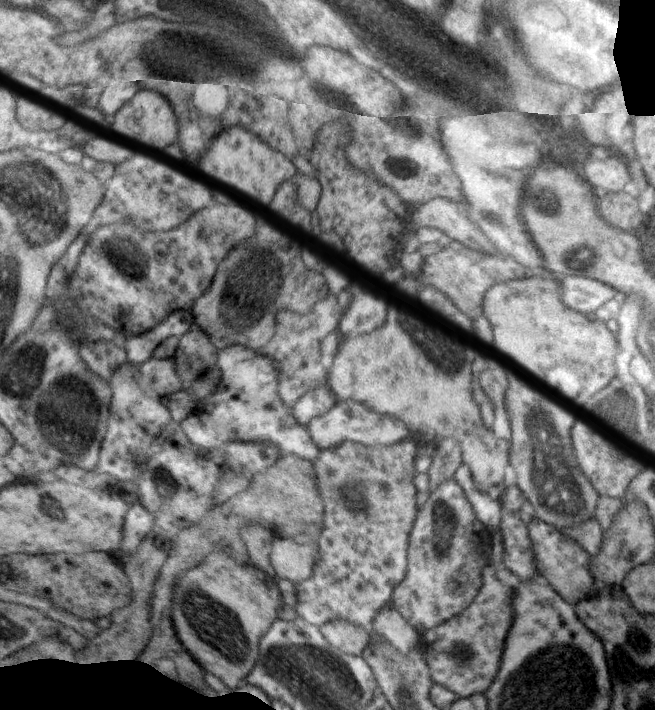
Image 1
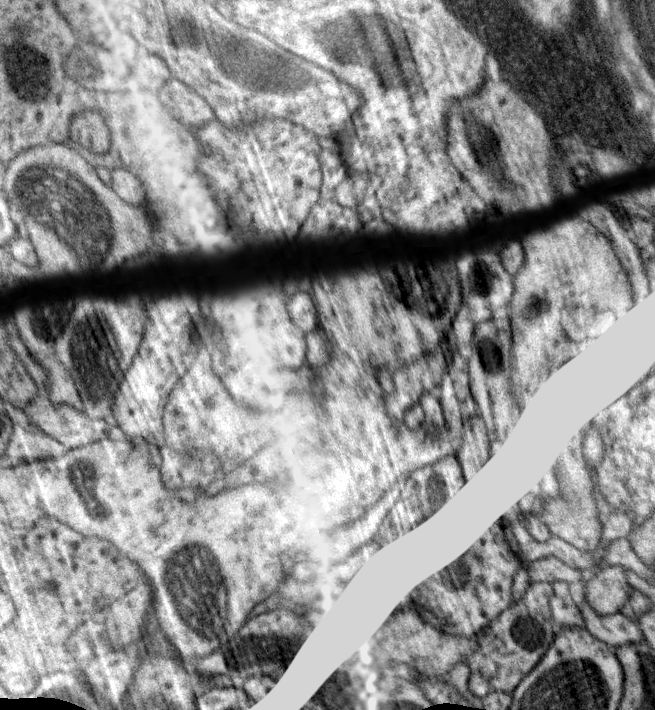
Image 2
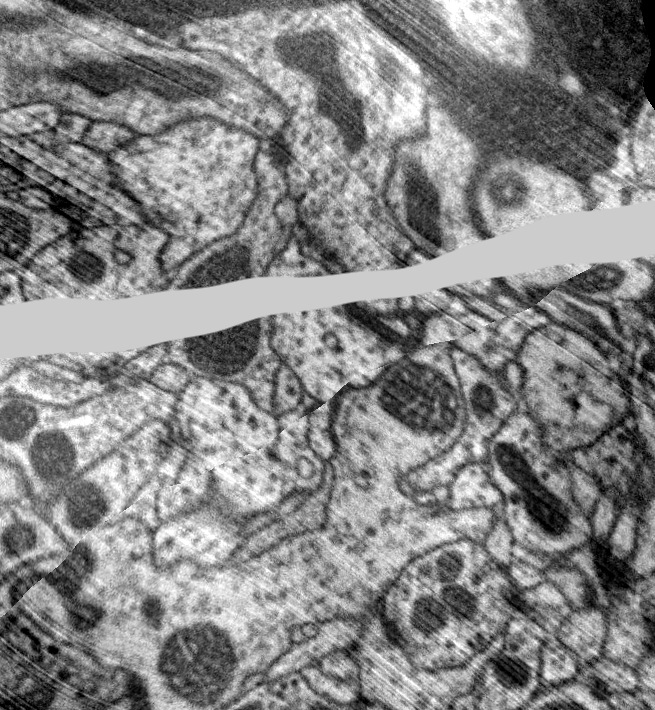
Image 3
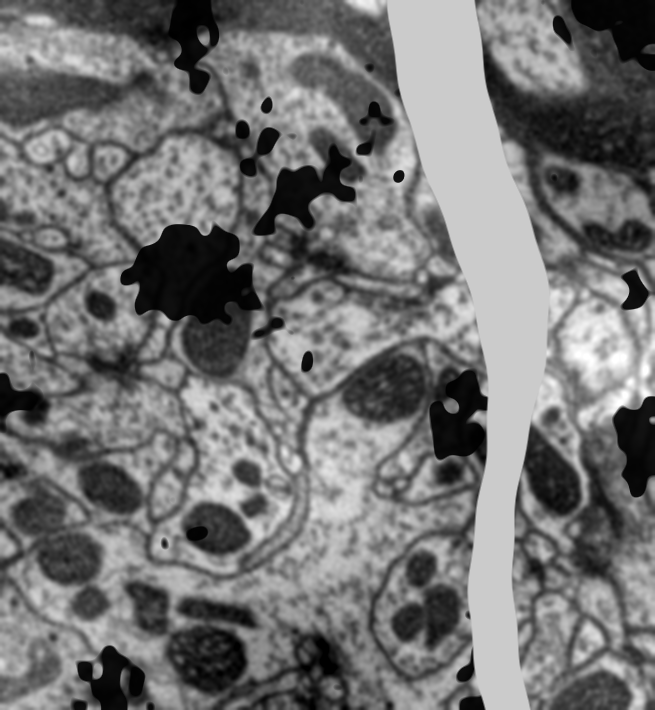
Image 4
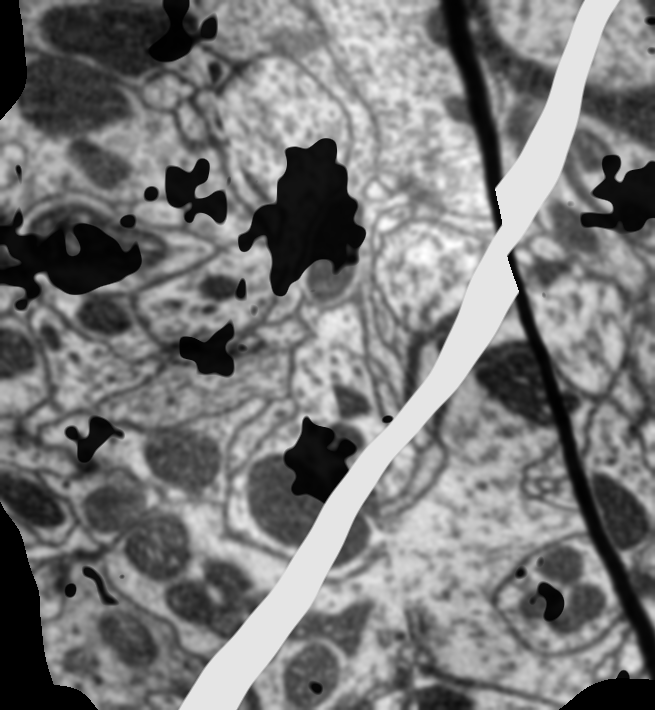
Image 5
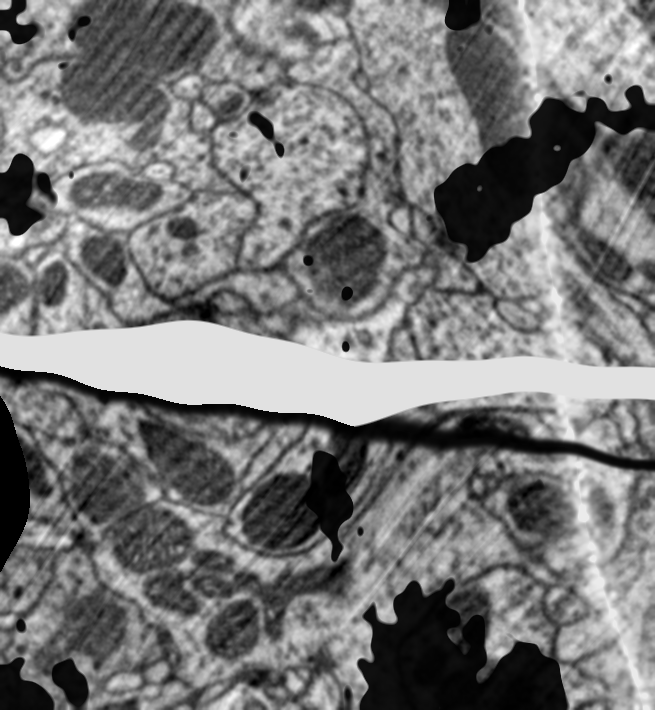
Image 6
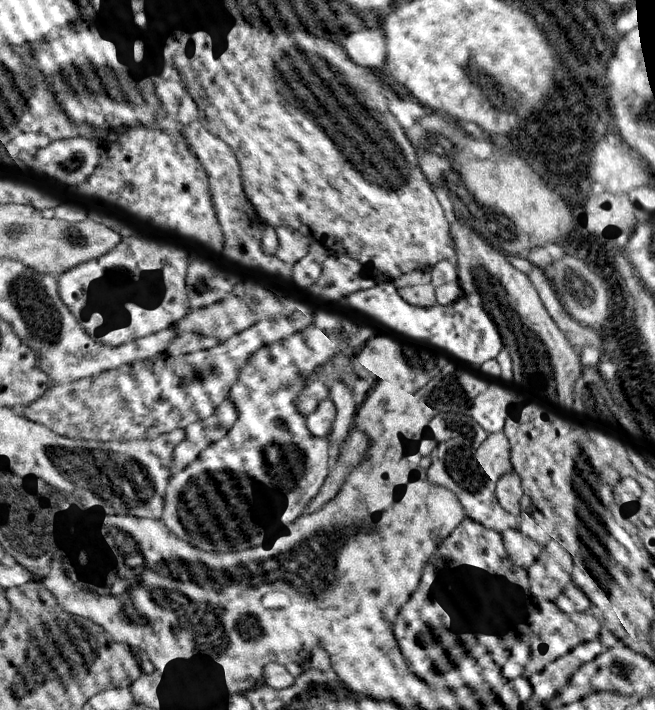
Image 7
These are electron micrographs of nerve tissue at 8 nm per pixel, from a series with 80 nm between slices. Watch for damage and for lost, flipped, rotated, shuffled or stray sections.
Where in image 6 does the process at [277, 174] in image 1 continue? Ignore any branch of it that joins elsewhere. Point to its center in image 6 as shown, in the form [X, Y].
[294, 146]

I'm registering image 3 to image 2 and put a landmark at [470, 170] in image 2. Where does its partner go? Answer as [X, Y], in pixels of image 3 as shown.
[395, 201]

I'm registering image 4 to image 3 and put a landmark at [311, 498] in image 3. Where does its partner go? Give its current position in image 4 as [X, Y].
[292, 516]

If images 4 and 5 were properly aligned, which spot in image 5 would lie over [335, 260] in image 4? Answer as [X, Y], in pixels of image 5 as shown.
[430, 198]

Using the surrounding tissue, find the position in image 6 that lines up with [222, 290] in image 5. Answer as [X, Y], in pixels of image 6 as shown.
[190, 232]

